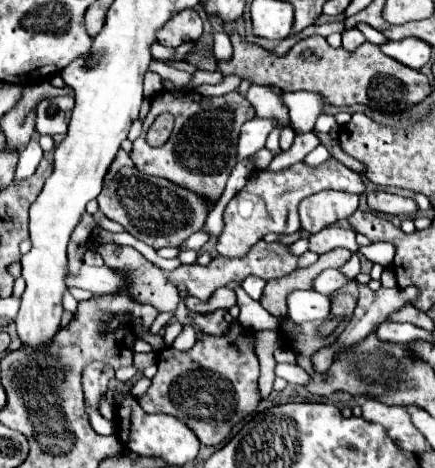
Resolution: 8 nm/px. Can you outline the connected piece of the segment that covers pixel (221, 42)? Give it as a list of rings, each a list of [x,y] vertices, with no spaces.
[[[209,18],[211,26],[213,26],[213,34],[215,34],[215,44],[213,44],[213,54],[217,58],[217,62],[229,62],[229,56],[233,56],[233,46],[229,42],[229,36],[225,34],[223,24],[217,18]]]

